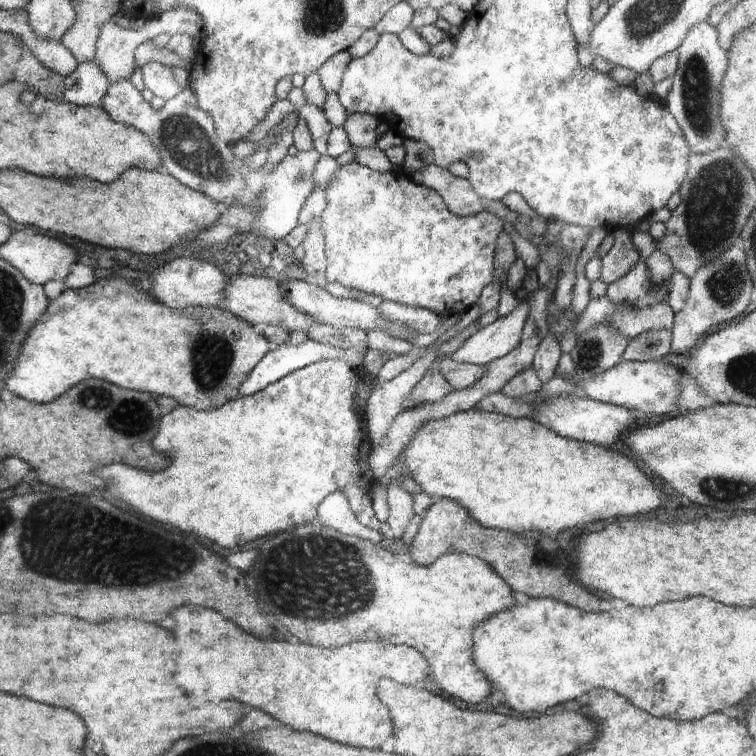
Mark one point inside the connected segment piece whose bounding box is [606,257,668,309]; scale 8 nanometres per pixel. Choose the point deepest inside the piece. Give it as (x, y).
(635, 288)

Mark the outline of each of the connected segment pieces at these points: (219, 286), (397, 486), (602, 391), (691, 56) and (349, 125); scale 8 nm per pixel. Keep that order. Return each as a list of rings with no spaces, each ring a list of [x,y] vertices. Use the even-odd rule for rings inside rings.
[[[194,256],[192,258],[176,258],[176,260],[160,266],[156,272],[150,274],[150,277],[152,277],[150,294],[170,308],[178,306],[183,309],[186,306],[190,307],[190,304],[192,307],[218,306],[222,308],[226,304],[226,290],[230,278],[223,273],[222,264],[218,264],[218,262],[214,264],[206,259],[198,260]]]
[[[394,479],[387,486],[390,516],[387,519],[387,534],[391,538],[404,538],[406,529],[415,517],[414,495],[400,481]]]
[[[620,361],[616,366],[602,372],[598,376],[582,380],[572,374],[564,376],[578,383],[584,390],[586,396],[597,401],[608,402],[625,406],[632,410],[640,410],[644,414],[664,416],[668,412],[666,404],[676,404],[676,398],[680,396],[680,374],[674,366],[660,361]]]
[[[706,21],[692,27],[676,51],[679,52],[679,68],[671,78],[673,85],[663,102],[683,129],[684,136],[690,144],[690,151],[709,153],[718,149],[726,132],[718,112],[728,54],[719,43],[719,29]]]
[[[349,113],[343,124],[352,147],[372,148],[379,139],[380,120],[368,113]]]

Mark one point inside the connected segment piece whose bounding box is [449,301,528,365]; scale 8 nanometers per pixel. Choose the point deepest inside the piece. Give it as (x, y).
(496, 340)

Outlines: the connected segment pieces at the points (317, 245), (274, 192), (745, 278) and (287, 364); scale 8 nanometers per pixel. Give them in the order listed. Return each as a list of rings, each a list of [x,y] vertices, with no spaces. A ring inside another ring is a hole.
[[[316,215],[308,222],[309,231],[303,240],[305,255],[302,268],[307,274],[307,281],[313,285],[326,287],[327,280],[324,280],[324,268],[326,268],[326,256],[324,250],[324,231],[322,215]]]
[[[130,79],[119,80],[108,87],[102,100],[102,108],[108,112],[113,121],[132,125],[140,132],[146,133],[159,152],[162,172],[165,174],[168,172],[183,185],[212,196],[217,203],[226,208],[248,207],[256,202],[259,207],[259,217],[253,229],[254,232],[261,230],[266,238],[280,240],[280,238],[286,238],[299,224],[301,204],[312,190],[313,168],[320,156],[315,150],[300,151],[294,157],[286,155],[275,165],[266,162],[259,168],[251,168],[248,160],[236,159],[233,156],[232,146],[217,136],[212,119],[199,107],[196,92],[189,86],[174,98],[167,100],[162,108],[155,109],[147,100],[144,100],[143,96],[140,96],[140,92],[132,86]]]
[[[736,245],[738,248],[730,247],[730,250],[724,251],[718,259],[712,259],[704,267],[700,267],[696,274],[690,279],[689,295],[686,299],[684,308],[675,313],[673,327],[671,328],[671,352],[676,354],[690,354],[694,349],[700,346],[700,343],[706,334],[706,330],[712,330],[716,324],[734,321],[734,318],[743,316],[744,310],[750,304],[750,292],[752,292],[752,280],[750,280],[750,270],[747,268],[747,255],[742,250],[742,245]]]
[[[306,339],[302,342],[302,344],[296,346],[290,344],[289,342],[282,343],[275,349],[272,349],[272,352],[265,356],[264,360],[262,360],[252,370],[251,374],[243,380],[239,390],[237,391],[238,397],[240,398],[240,396],[256,394],[256,392],[262,391],[263,388],[266,388],[271,384],[278,382],[280,379],[283,379],[286,375],[290,375],[291,372],[299,371],[301,368],[308,367],[311,364],[324,359],[342,359],[347,363],[355,364],[357,367],[363,366],[363,358],[365,357],[367,350],[368,348],[366,347],[341,349],[340,347],[320,343],[312,339]]]

